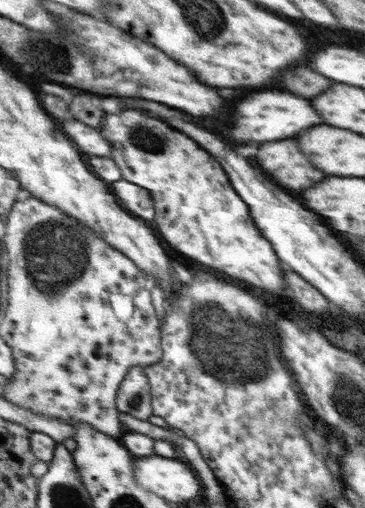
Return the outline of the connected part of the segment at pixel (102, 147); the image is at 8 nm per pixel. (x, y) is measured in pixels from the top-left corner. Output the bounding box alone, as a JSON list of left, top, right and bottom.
[66,120,114,158]

